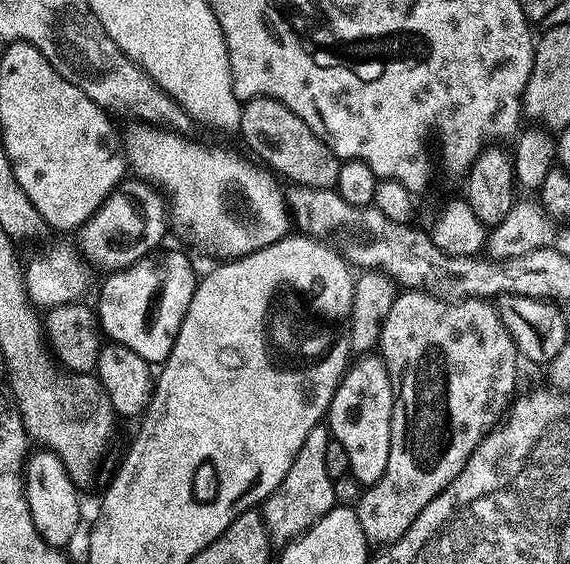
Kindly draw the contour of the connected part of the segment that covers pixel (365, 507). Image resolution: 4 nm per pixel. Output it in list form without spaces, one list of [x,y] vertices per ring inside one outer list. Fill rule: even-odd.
[[[401,291],[394,296],[391,311],[381,323],[379,356],[393,384],[391,451],[387,455],[387,471],[360,494],[355,508],[359,527],[370,546],[388,547],[409,530],[423,507],[463,471],[475,447],[506,416],[517,385],[519,354],[497,314],[496,304],[485,299],[450,303],[429,293]]]

